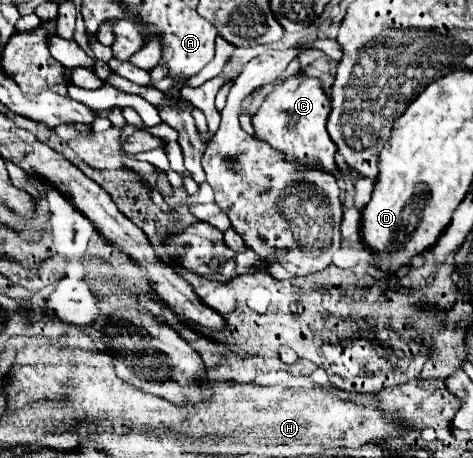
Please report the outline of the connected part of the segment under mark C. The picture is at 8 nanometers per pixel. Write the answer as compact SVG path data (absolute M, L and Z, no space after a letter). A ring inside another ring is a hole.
M296 74L286 78L284 82L276 84L276 88L264 98L258 112L252 116L254 126L254 140L270 144L276 152L284 154L286 160L294 168L306 170L336 170L336 144L328 136L326 120L330 114L330 100L324 94L320 80Z

